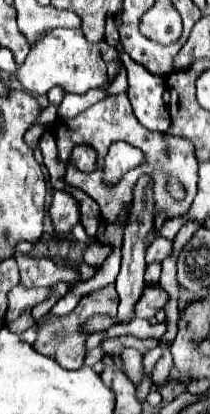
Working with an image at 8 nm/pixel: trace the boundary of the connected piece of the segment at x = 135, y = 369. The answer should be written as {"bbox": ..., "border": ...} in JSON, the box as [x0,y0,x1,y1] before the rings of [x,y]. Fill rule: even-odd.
{"bbox":[120,349,144,387],"border":[[[128,349],[128,355],[120,355],[122,365],[124,365],[124,375],[138,387],[144,379],[144,371],[142,371],[142,353],[138,353],[136,349]]]}

